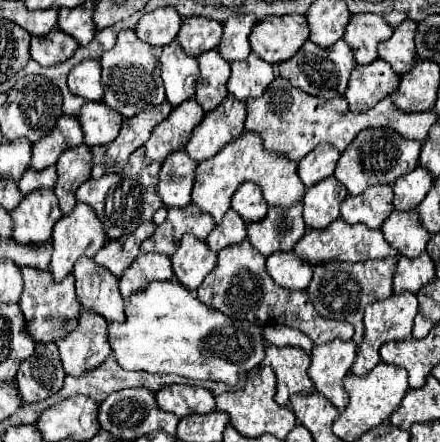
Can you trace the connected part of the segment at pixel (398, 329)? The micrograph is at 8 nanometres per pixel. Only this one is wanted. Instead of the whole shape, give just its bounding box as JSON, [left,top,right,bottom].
[352,292,418,376]

